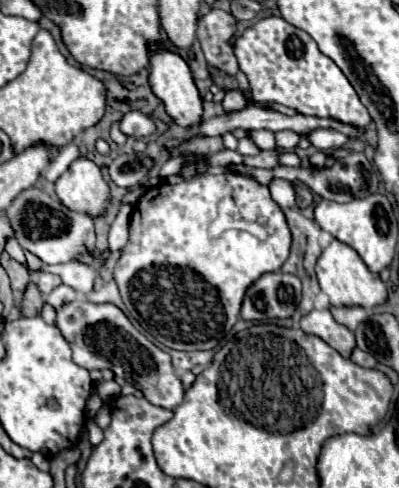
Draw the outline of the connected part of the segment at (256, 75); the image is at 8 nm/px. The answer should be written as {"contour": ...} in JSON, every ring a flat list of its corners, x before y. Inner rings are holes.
{"contour":[[266,17,246,29,234,41,234,55,240,71,246,73,254,101,274,101,304,113,304,115,326,115,324,111,344,111,344,121,356,127,368,127,370,113,360,103,354,87,348,83,344,73,334,65,332,59,322,55,316,41,286,23,282,17]]}

